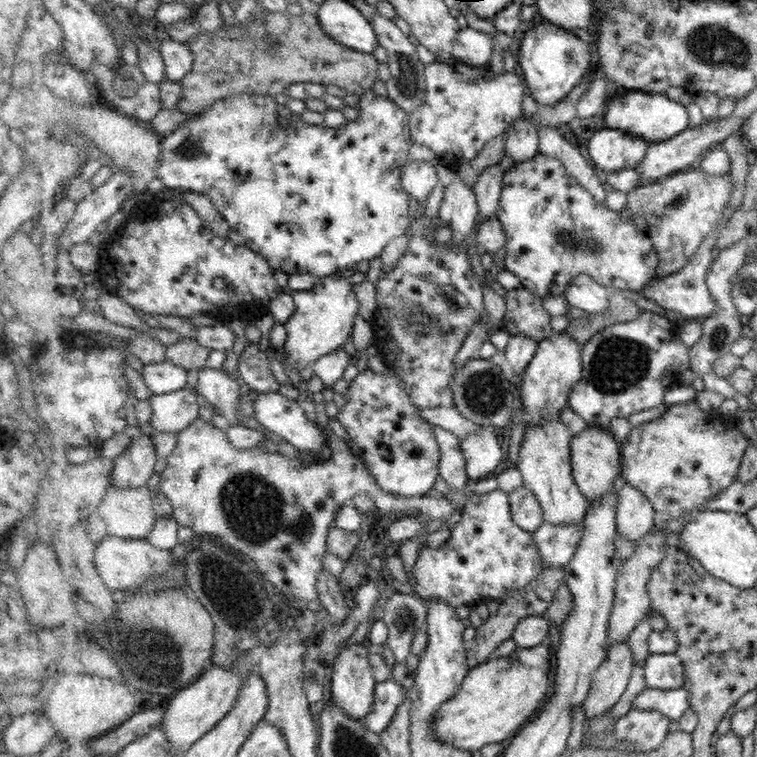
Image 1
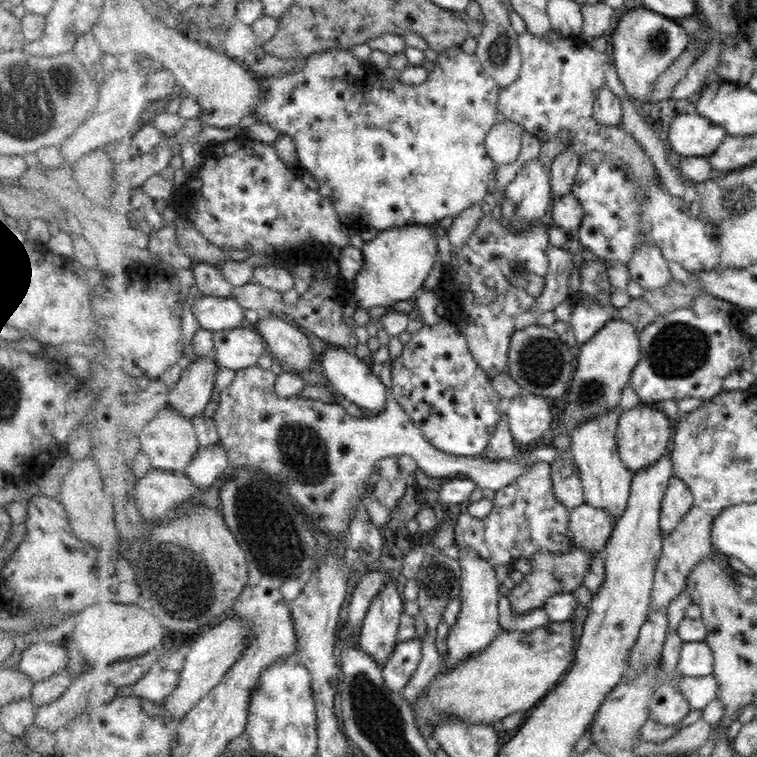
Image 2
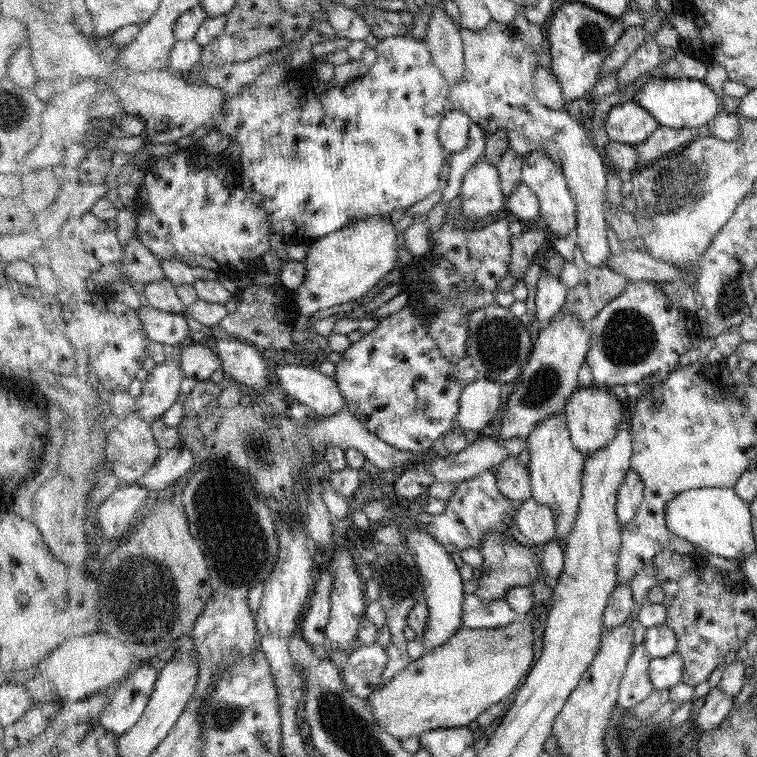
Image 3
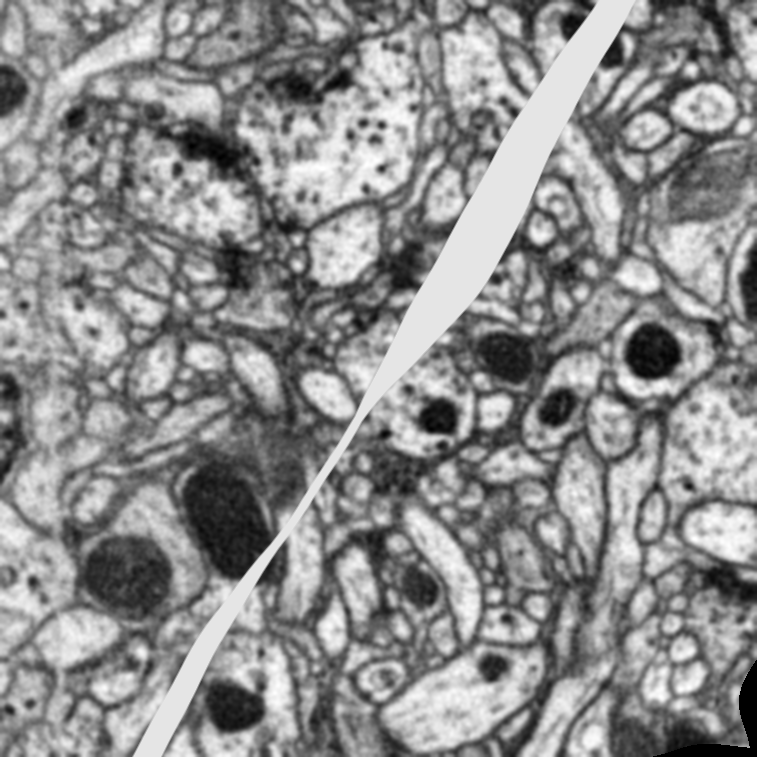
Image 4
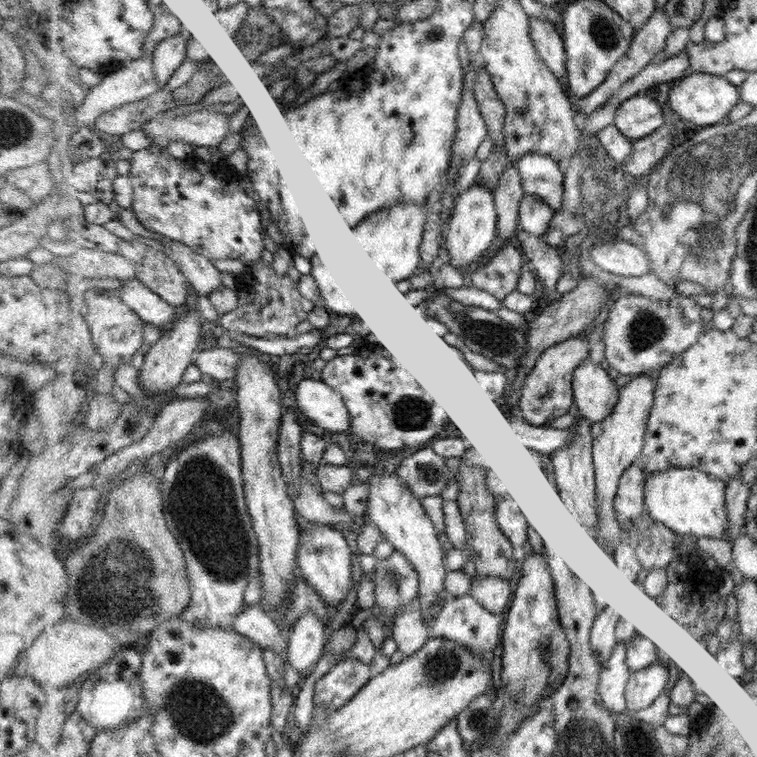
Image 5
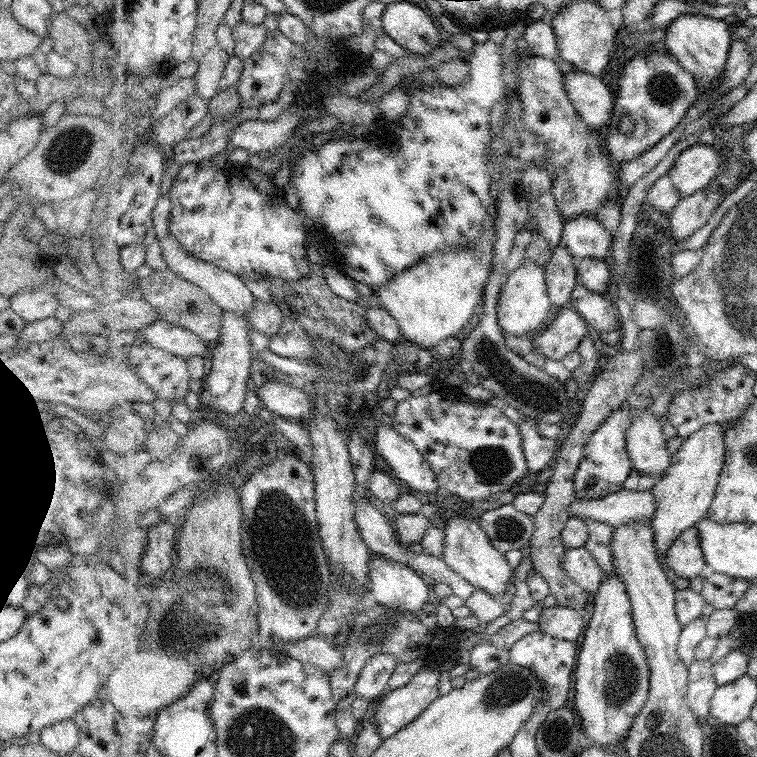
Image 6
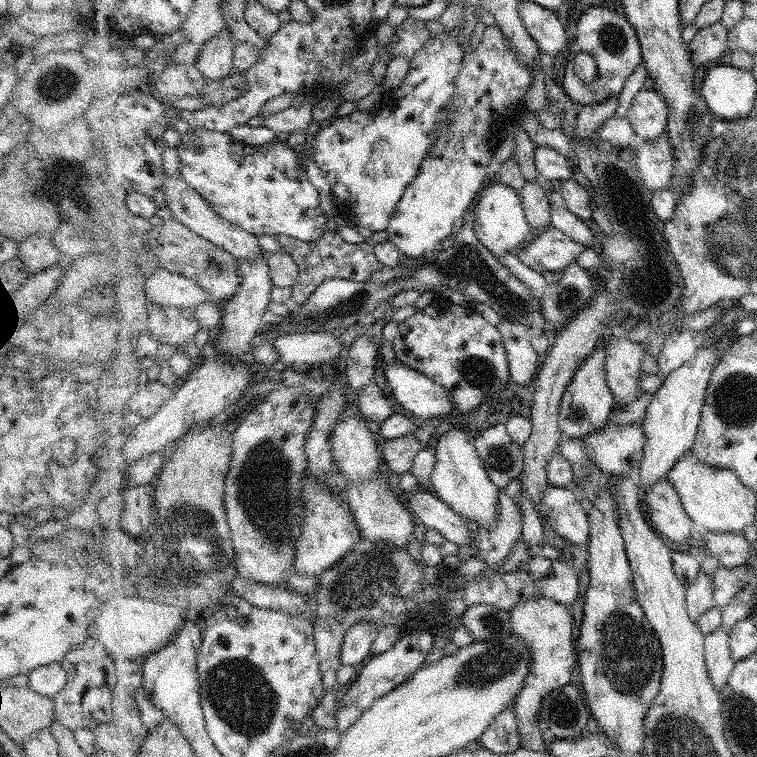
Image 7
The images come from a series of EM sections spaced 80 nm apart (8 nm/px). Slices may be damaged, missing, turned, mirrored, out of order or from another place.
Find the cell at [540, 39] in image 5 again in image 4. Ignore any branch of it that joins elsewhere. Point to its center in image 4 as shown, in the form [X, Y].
[522, 63]

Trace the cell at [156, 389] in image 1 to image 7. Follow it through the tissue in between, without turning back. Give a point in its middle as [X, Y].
[170, 288]

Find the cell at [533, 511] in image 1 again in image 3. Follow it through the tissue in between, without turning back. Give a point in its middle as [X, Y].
[515, 481]

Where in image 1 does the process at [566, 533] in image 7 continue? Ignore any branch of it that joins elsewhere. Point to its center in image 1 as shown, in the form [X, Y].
[557, 544]

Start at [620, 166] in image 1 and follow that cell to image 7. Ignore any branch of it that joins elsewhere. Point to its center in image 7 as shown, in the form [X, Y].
[649, 115]

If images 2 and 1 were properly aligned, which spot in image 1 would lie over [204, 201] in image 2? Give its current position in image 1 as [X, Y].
[131, 266]

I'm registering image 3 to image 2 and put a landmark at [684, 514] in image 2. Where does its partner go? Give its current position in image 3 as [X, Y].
[643, 501]

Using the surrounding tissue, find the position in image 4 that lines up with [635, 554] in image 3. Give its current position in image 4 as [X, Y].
[657, 565]

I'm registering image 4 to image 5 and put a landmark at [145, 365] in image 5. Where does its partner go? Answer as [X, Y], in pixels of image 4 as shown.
[136, 364]

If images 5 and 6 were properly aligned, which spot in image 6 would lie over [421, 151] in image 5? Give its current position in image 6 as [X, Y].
[464, 220]

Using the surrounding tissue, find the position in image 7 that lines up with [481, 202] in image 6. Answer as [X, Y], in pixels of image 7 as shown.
[460, 125]

